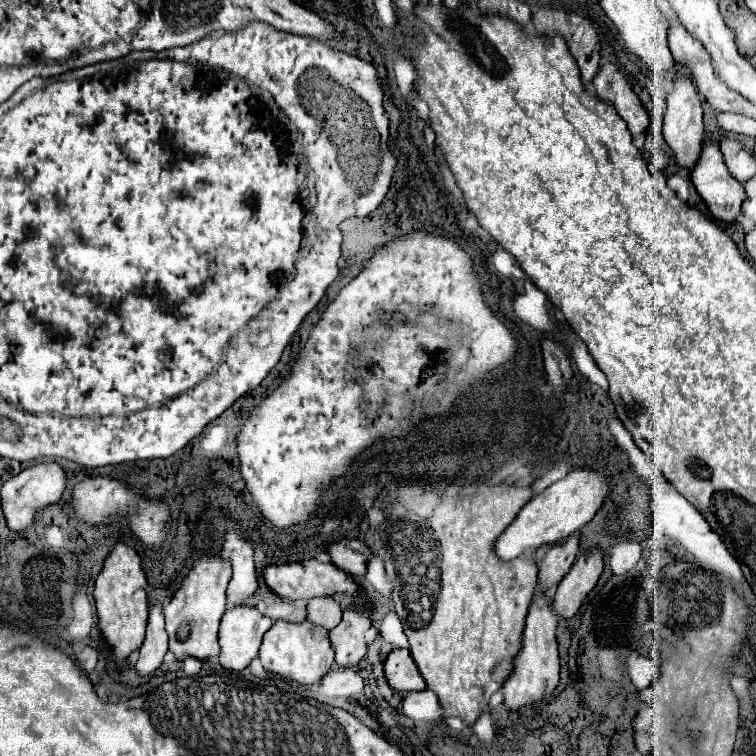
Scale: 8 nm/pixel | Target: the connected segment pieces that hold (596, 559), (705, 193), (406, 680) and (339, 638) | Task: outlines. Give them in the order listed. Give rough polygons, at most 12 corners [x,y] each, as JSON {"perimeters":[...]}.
{"perimeters":[[[598,550],[578,556],[552,598],[564,620],[578,614],[602,574]],[[714,140],[704,144],[690,180],[710,214],[734,224],[746,200]],[[392,650],[384,676],[396,692],[426,690],[410,650]],[[350,606],[330,630],[336,666],[350,668],[366,654],[370,618]]]}

